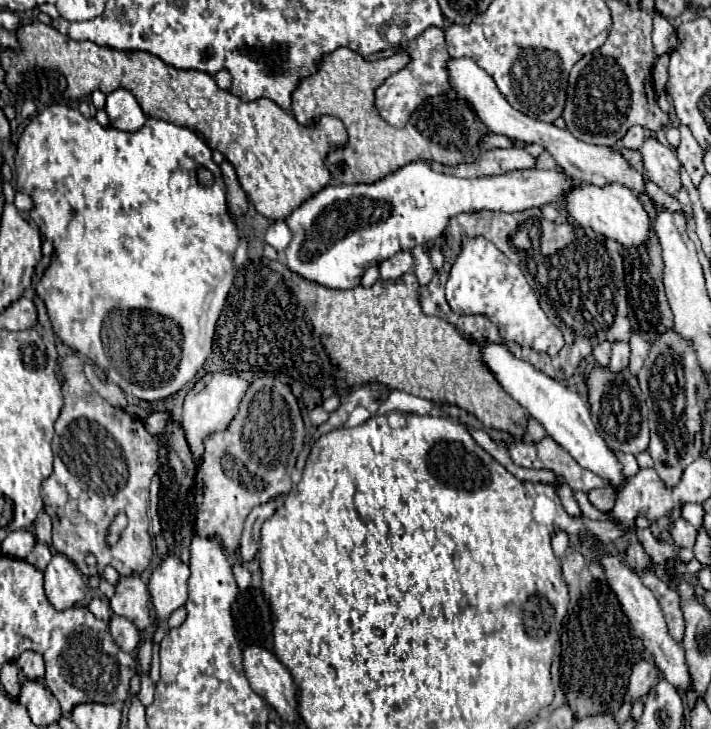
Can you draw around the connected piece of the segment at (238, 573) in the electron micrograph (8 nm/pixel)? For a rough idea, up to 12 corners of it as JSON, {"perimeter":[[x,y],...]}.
{"perimeter":[[234,565],[234,577],[242,591],[252,587],[246,567]]}

